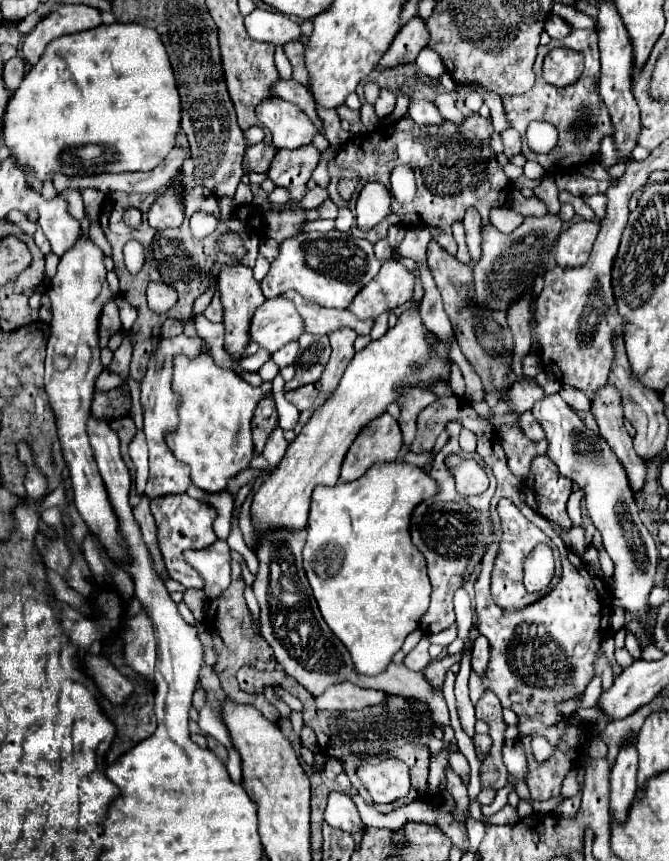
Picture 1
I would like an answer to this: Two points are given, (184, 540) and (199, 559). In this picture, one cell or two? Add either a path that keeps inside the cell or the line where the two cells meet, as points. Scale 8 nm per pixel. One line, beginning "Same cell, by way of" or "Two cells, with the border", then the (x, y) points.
Two cells, with the border (204, 590), (203, 577), (200, 577), (200, 574), (185, 560), (184, 553), (187, 550), (207, 549), (211, 545), (213, 545), (218, 539)

